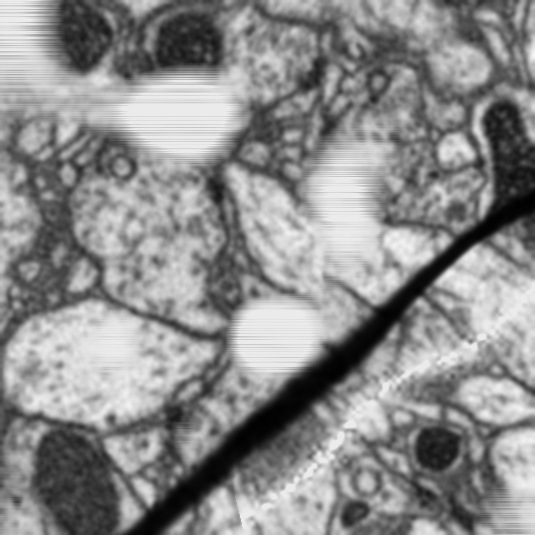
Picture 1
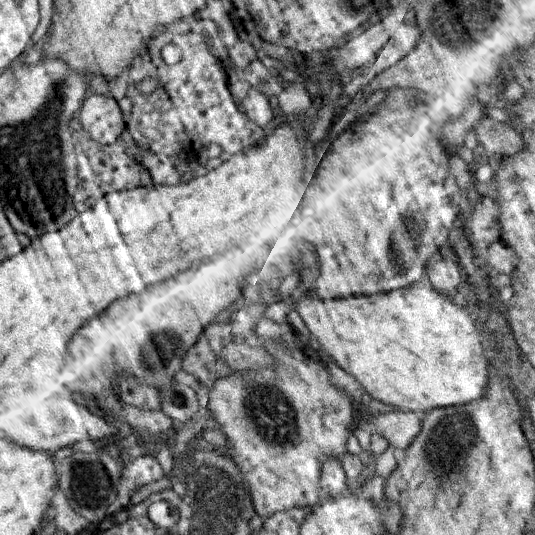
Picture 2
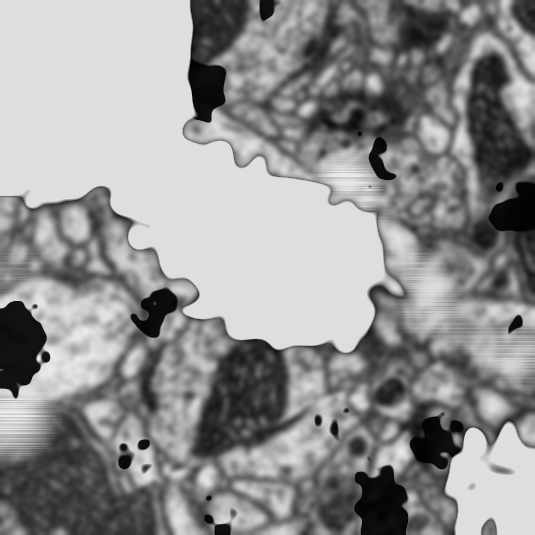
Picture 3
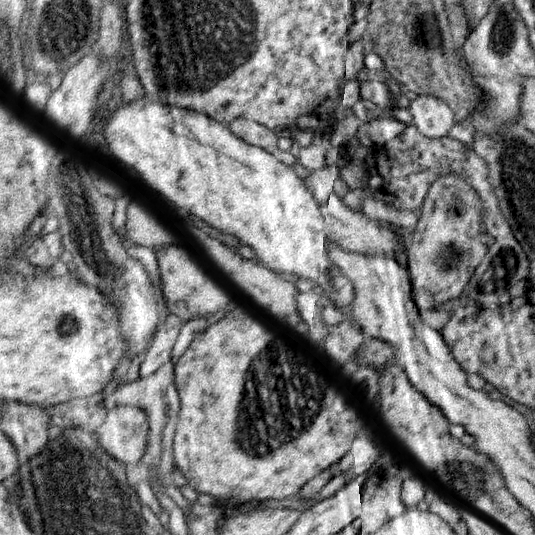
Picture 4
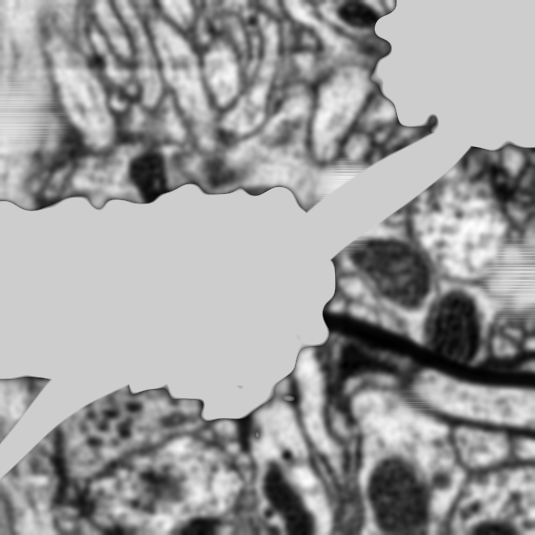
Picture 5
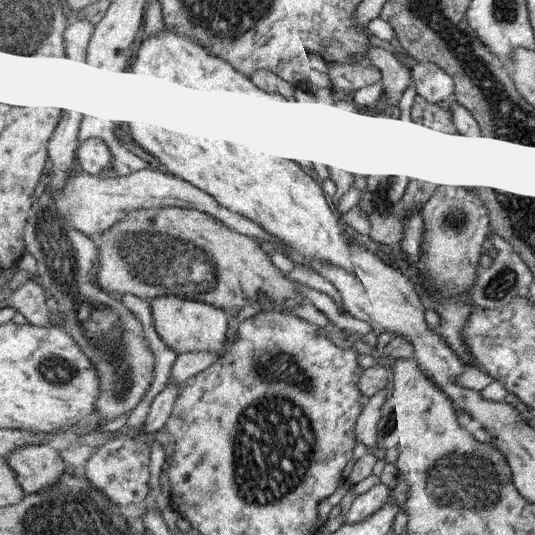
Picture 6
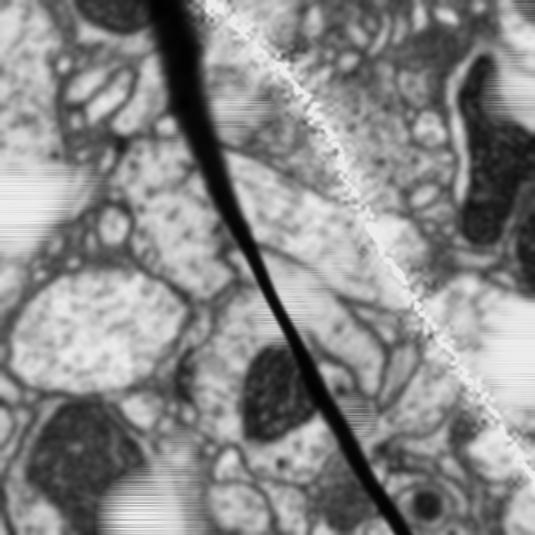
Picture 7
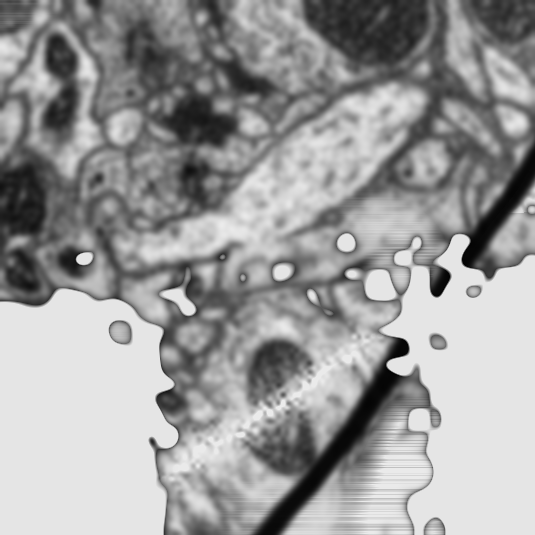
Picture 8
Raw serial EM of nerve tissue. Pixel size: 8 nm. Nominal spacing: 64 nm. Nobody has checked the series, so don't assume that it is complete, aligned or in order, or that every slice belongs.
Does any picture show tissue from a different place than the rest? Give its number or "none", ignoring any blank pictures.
5

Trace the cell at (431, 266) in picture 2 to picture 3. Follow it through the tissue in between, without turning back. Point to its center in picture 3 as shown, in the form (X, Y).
(77, 221)

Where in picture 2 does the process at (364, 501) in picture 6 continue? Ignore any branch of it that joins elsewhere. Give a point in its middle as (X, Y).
(142, 470)

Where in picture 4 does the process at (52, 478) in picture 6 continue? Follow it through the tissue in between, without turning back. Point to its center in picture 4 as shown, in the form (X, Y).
(27, 427)

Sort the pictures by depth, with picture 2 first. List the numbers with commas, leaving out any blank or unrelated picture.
2, 1, 7, 3, 8, 4, 6

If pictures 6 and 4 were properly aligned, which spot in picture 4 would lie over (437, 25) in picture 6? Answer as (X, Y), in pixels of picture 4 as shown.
(435, 52)

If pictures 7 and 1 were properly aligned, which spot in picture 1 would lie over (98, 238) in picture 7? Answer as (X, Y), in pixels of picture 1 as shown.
(74, 272)

